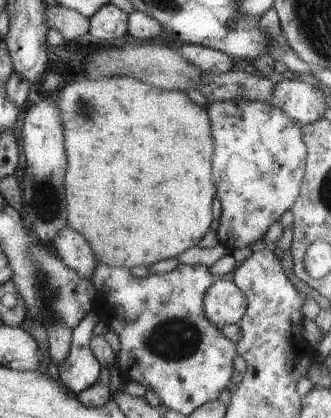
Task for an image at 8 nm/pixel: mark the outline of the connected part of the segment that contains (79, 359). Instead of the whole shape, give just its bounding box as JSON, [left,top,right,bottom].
[54,309,101,395]

